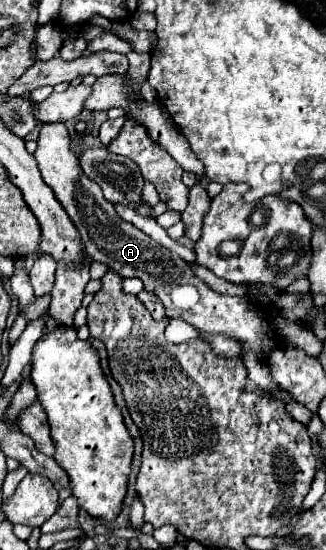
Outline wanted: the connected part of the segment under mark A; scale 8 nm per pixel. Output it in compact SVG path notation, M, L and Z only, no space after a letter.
M46 123L42 127L34 157L38 161L44 183L54 191L56 199L80 231L86 255L92 261L104 263L108 269L116 271L122 277L138 277L144 283L144 289L156 293L156 297L162 301L166 317L182 319L204 333L220 333L232 339L246 341L260 357L270 355L276 343L270 337L272 333L262 311L258 311L244 297L216 293L194 275L194 271L184 259L180 259L170 249L162 247L158 241L150 239L132 223L126 223L116 213L114 205L102 197L100 187L92 183L80 169L78 157L70 151L70 137L62 123Z

